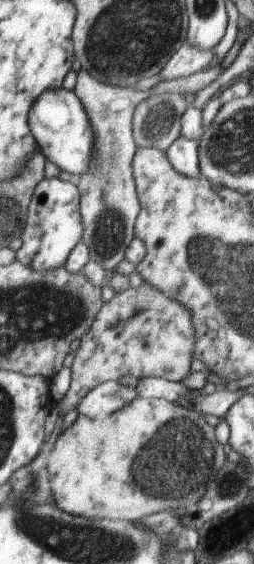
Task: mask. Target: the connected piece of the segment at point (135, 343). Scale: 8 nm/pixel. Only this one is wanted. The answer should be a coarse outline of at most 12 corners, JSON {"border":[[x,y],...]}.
{"border":[[147,283],[104,303],[70,367],[67,414],[125,375],[180,382],[189,310]]}

